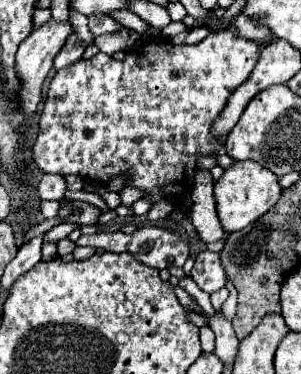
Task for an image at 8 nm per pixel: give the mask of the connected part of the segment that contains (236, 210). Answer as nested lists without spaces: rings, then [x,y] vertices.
[[[235,161],[229,165],[223,175],[215,181],[215,199],[217,199],[217,215],[227,233],[239,231],[241,227],[247,227],[253,223],[253,219],[259,219],[279,201],[281,185],[277,181],[277,175],[273,175],[269,169],[255,161]]]

